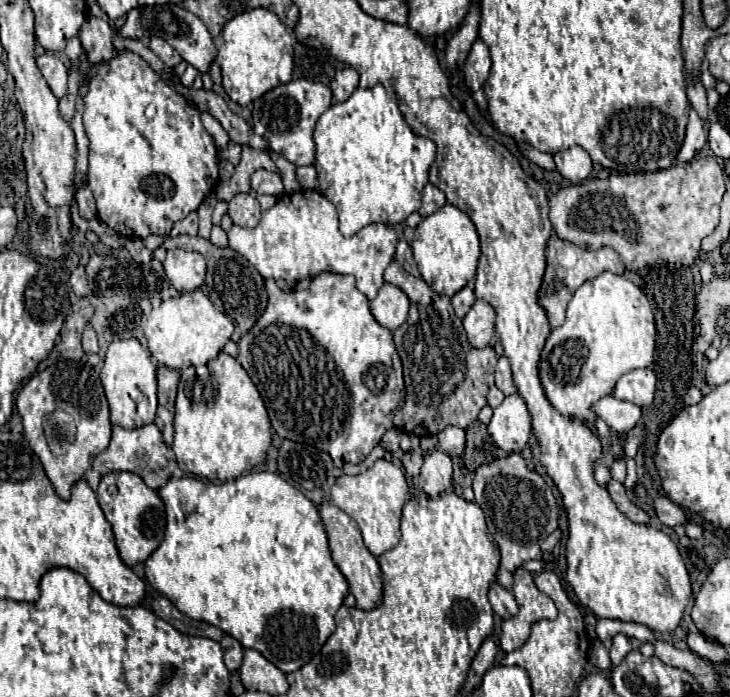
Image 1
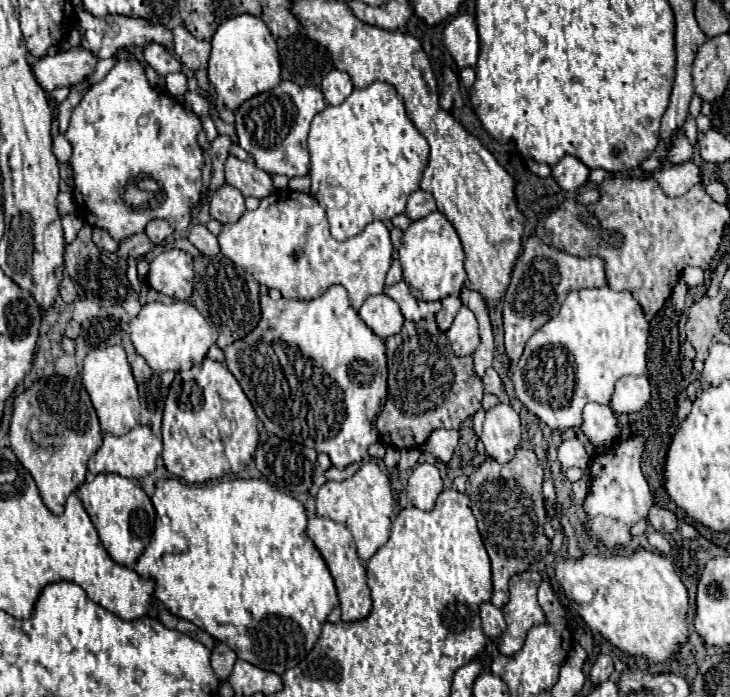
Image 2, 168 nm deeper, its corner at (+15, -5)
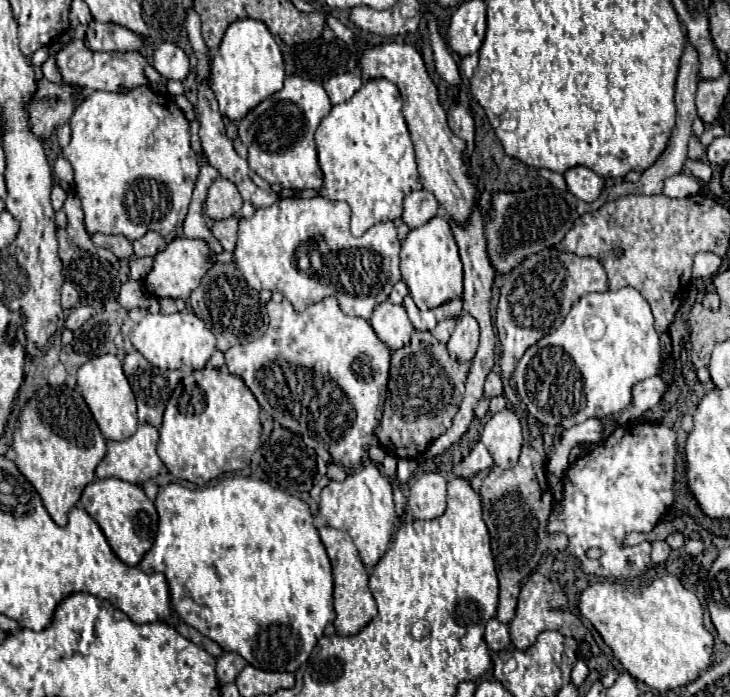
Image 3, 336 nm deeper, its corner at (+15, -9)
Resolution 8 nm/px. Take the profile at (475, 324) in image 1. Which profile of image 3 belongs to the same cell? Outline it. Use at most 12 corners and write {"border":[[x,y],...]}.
{"border":[[464,313],[448,341],[450,357],[464,363],[478,349],[478,321]]}

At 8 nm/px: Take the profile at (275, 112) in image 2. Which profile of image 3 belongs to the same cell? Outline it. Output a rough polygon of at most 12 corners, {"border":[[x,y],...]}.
{"border":[[286,77],[238,123],[270,185],[318,191],[314,133],[332,103]]}

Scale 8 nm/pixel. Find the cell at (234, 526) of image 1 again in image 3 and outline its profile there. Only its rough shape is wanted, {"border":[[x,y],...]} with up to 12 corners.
{"border":[[234,475],[158,491],[190,627],[296,671],[332,607],[302,499]]}

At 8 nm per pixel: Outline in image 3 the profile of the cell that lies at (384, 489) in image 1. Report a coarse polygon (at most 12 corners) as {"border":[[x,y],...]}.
{"border":[[376,465],[330,481],[328,525],[346,531],[364,565],[396,525],[392,485]]}

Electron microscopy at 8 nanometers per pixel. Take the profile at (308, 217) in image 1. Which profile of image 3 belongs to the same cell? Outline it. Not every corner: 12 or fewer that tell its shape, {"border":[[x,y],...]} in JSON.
{"border":[[278,199],[240,219],[236,265],[296,313],[370,319],[402,279],[392,221]]}

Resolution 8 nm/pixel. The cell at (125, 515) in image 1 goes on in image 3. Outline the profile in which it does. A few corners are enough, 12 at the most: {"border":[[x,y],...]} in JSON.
{"border":[[86,485],[80,503],[112,551],[138,565],[158,529],[142,487]]}

